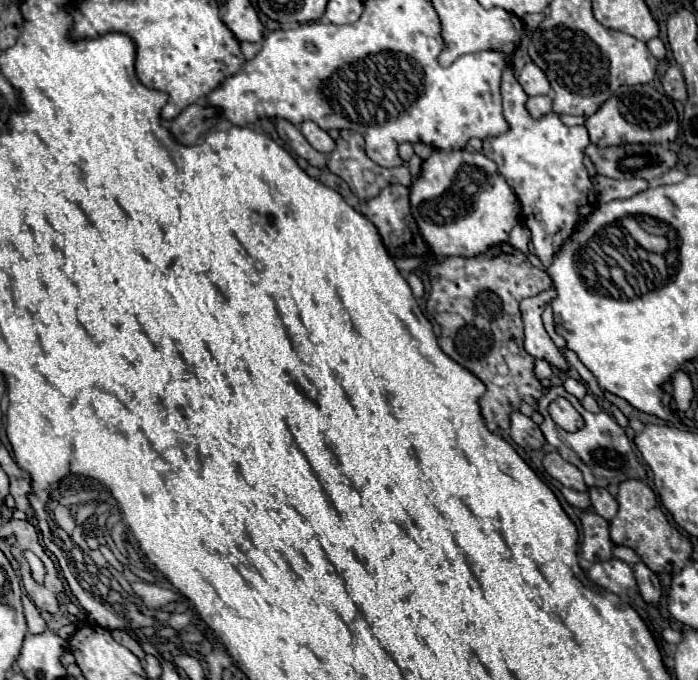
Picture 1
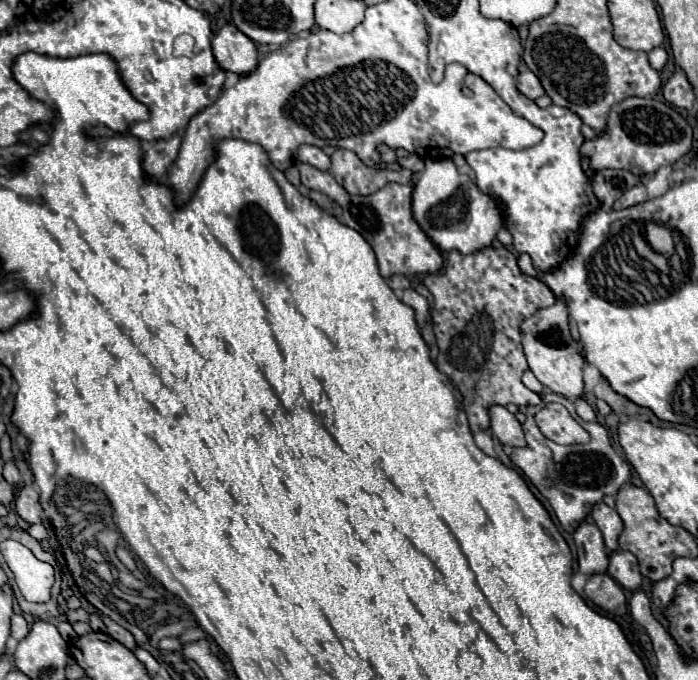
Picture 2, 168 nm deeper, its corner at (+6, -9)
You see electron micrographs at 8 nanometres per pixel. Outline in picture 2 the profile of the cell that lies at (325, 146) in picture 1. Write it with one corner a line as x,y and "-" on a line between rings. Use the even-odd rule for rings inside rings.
302,144
298,148
298,154
296,154
296,160
298,162
304,162
304,164
310,164
318,170
328,170
330,168
330,158
316,146
308,146
308,144

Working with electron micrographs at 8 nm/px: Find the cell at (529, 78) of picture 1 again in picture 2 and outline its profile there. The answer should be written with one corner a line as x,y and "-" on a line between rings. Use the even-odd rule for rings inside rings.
526,70
526,72
522,72
520,76
518,76
518,90
524,94
524,96
528,96
530,100
536,100
536,98
540,98
540,96
544,96
544,88
542,88
542,84
540,84
540,80
536,78
536,74
534,72
530,72
530,70

